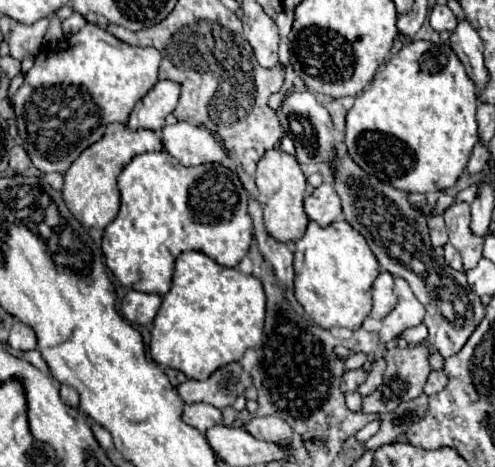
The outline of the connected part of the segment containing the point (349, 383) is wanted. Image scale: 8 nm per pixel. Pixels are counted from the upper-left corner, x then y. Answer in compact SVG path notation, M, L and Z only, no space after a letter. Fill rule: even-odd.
M362 368L358 370L352 370L352 372L346 372L344 378L342 378L342 390L344 392L354 392L358 390L358 386L366 380L366 372Z

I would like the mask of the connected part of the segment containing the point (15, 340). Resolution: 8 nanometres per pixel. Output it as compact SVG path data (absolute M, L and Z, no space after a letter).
M14 322L12 330L10 330L10 338L8 338L8 346L16 352L28 352L28 350L36 350L36 334L30 326L22 324L22 322Z

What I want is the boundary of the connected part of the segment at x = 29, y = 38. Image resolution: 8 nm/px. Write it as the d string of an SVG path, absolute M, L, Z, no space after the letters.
M40 18L38 22L26 26L26 24L14 24L12 32L10 32L10 56L14 56L16 60L24 60L26 56L36 56L40 46L42 46L42 38L46 34L46 28L50 24L50 18Z

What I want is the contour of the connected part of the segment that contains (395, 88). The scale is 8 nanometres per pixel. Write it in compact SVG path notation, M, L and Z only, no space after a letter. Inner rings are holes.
M414 40L392 56L374 80L356 96L346 116L346 148L350 158L368 174L404 192L428 194L456 184L464 172L474 144L478 142L476 124L476 86L466 76L462 62L448 44Z

